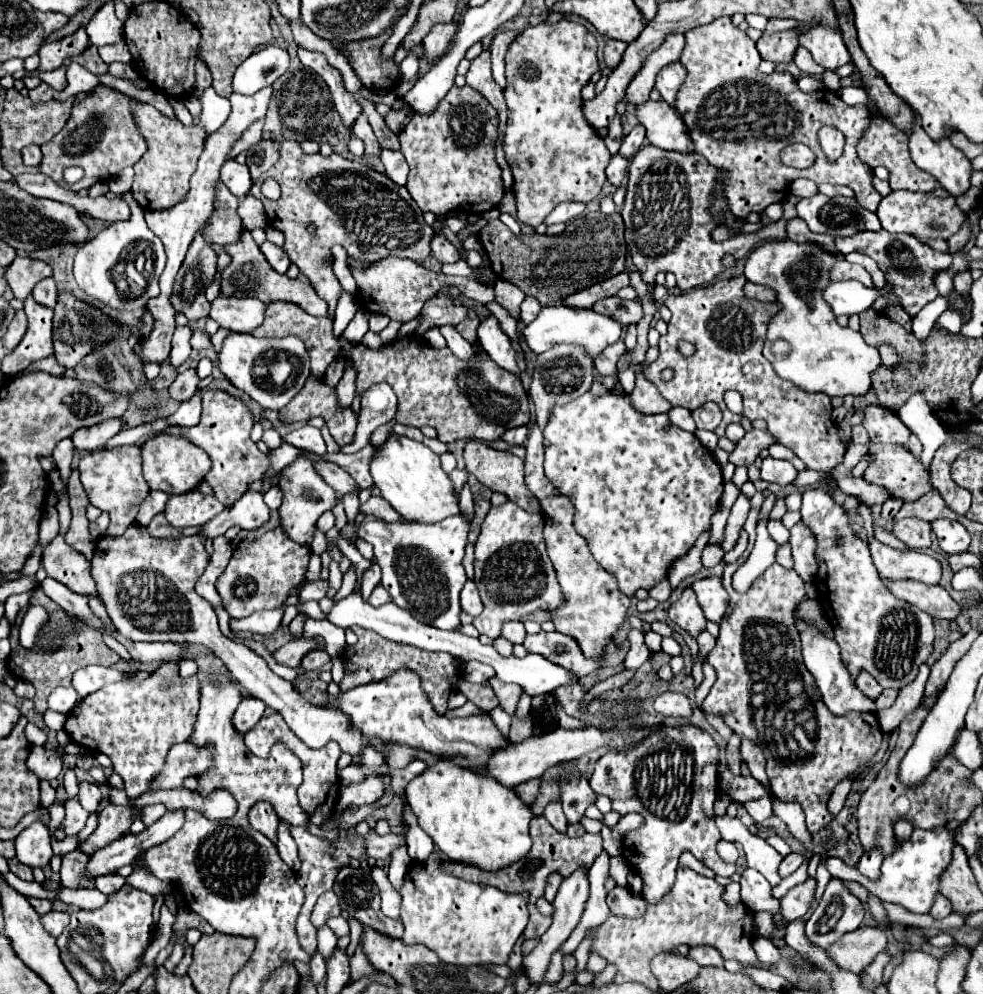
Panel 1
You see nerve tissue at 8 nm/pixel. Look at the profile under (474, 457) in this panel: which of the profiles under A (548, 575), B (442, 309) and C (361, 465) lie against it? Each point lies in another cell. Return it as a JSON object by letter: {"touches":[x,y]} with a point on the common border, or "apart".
{"A":{"touches":[523,508]},"B":"apart","C":"apart"}

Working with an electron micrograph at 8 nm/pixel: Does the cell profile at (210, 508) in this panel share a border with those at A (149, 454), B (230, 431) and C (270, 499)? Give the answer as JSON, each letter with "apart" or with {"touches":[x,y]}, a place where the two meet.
{"A":{"touches":[183,494]},"B":{"touches":[219,500]},"C":"apart"}

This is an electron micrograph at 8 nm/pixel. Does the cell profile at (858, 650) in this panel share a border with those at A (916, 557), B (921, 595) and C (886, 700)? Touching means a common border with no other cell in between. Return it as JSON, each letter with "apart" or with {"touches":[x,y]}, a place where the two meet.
{"A":{"touches":[874,564]},"B":{"touches":[907,601]},"C":{"touches":[891,687]}}

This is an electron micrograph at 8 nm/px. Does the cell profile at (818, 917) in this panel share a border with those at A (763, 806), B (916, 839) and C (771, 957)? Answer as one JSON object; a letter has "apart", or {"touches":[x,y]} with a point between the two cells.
{"A":"apart","B":{"touches":[839,877]},"C":"apart"}

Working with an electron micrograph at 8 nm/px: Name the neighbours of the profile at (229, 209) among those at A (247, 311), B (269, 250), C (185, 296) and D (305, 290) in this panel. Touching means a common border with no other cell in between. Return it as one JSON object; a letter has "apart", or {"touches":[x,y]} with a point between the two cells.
{"A":"apart","B":"apart","C":{"touches":[204,238]},"D":{"touches":[236,240]}}

